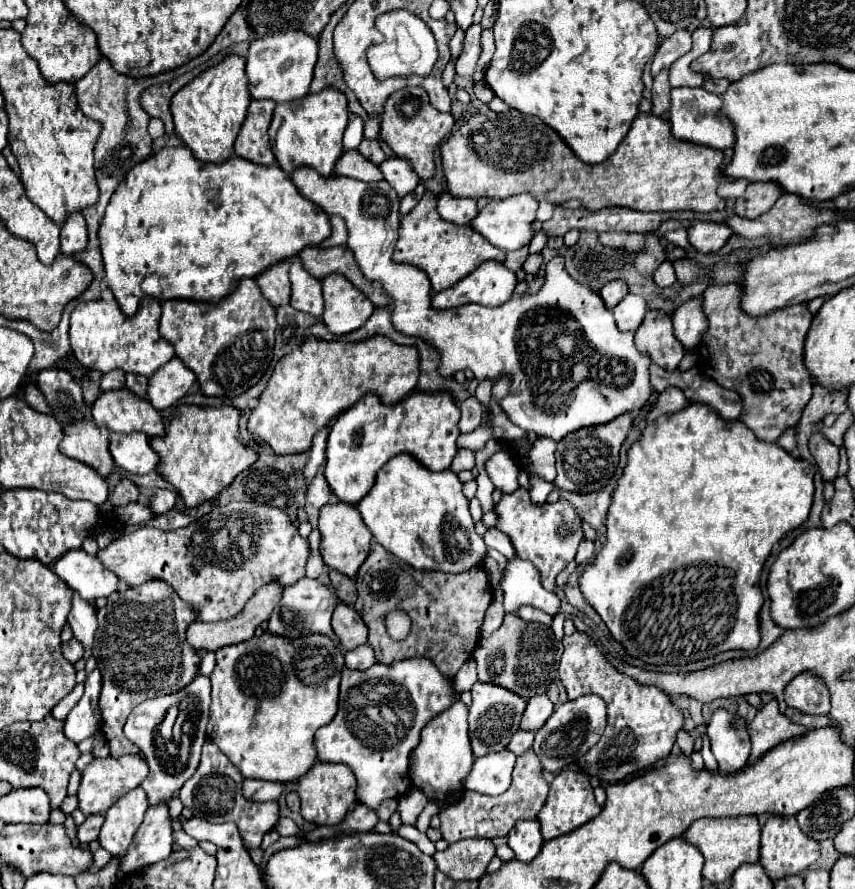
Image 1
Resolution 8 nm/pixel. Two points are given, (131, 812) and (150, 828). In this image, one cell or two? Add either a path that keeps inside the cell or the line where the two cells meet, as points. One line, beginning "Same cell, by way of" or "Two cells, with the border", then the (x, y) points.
Two cells, with the border (120, 858), (132, 846), (132, 842), (136, 838), (137, 831), (140, 829), (145, 813), (150, 805)

